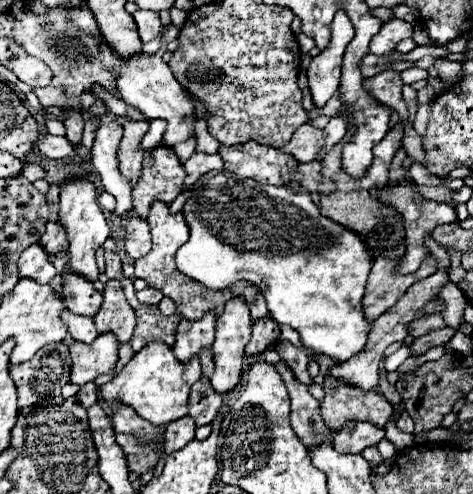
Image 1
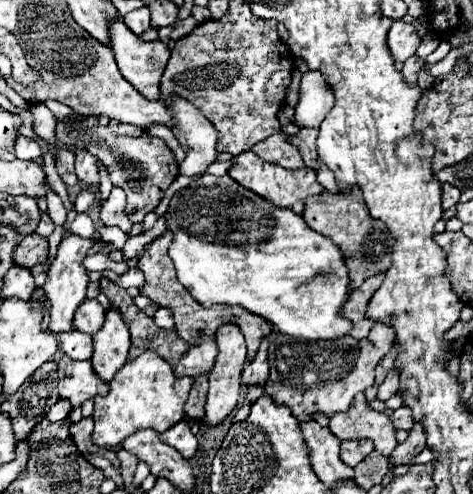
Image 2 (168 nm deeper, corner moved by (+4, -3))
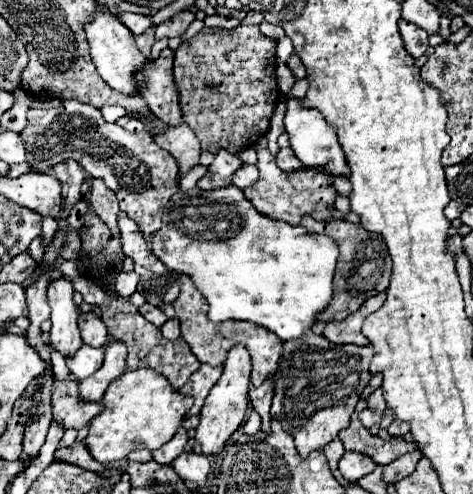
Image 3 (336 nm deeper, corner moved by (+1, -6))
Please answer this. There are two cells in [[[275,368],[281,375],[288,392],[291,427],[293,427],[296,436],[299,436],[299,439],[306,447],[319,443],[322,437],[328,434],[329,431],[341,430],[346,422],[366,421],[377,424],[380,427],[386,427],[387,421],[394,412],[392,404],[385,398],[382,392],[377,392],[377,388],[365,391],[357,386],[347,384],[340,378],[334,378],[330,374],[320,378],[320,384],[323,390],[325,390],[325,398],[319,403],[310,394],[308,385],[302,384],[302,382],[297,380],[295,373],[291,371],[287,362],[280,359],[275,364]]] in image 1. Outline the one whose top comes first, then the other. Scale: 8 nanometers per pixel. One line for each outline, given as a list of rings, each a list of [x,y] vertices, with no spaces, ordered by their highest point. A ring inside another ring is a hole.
[[[280,359],[275,368],[288,392],[290,423],[296,436],[299,436],[306,447],[319,443],[322,437],[329,433],[327,425],[323,423],[323,417],[320,416],[320,403],[310,394],[308,385],[297,380],[287,362]]]
[[[330,374],[320,378],[320,384],[325,390],[325,398],[320,402],[320,416],[323,417],[323,423],[327,425],[329,431],[341,430],[343,425],[350,421],[366,421],[386,427],[387,421],[394,412],[392,404],[382,392],[377,392],[377,388],[365,391]]]

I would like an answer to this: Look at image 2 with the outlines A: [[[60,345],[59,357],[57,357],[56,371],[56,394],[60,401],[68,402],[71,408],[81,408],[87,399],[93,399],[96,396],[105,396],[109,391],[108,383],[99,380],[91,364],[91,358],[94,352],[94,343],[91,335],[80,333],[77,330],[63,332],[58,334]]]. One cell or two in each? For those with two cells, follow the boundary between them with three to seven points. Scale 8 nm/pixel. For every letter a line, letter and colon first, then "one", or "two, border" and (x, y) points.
A: two, border (61, 354), (64, 353), (75, 360), (90, 360)

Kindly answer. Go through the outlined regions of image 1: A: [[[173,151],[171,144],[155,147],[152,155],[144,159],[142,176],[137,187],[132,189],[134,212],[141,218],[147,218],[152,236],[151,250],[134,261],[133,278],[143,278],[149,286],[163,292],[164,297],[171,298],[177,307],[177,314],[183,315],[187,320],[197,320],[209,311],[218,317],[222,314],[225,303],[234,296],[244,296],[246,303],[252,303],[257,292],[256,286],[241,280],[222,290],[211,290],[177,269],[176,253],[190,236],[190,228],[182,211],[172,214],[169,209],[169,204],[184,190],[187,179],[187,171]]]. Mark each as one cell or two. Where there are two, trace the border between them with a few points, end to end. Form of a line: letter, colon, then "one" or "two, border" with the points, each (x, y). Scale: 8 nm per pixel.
A: two, border (168, 205), (159, 199), (154, 200), (150, 204), (147, 217)

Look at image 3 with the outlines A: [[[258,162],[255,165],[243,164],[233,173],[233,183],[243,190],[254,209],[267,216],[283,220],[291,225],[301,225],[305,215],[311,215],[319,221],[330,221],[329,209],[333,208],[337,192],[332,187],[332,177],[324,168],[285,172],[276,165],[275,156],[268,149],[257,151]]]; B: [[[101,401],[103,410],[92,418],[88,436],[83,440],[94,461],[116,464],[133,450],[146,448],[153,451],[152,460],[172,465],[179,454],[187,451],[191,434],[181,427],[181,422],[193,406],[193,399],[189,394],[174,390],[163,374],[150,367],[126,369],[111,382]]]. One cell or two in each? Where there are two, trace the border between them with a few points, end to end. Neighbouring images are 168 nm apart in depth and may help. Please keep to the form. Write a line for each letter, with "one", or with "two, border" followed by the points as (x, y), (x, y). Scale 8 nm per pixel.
A: two, border (255, 164), (258, 177), (253, 183), (242, 189)
B: two, border (180, 426), (170, 439), (153, 451)

